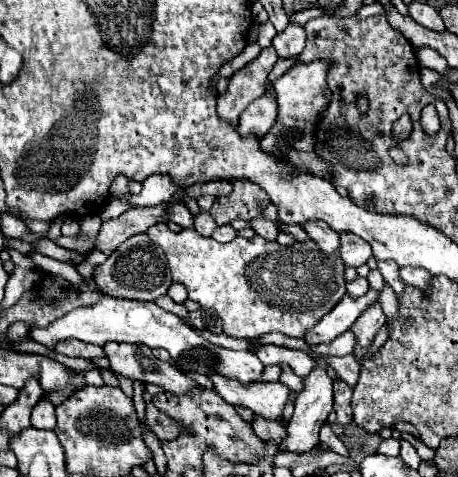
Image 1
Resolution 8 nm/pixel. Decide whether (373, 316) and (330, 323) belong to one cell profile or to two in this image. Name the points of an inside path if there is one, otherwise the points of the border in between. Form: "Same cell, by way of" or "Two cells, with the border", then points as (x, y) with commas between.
Two cells, with the border (351, 329), (353, 324), (359, 319), (359, 316), (369, 307), (369, 304), (378, 299)

